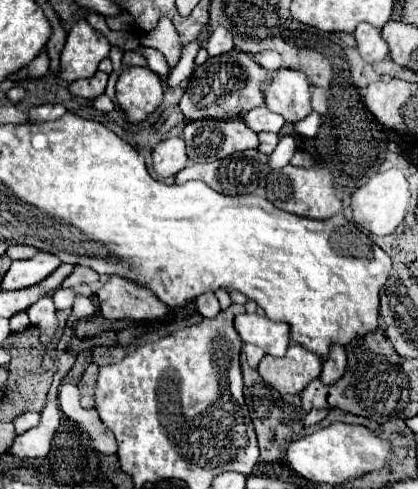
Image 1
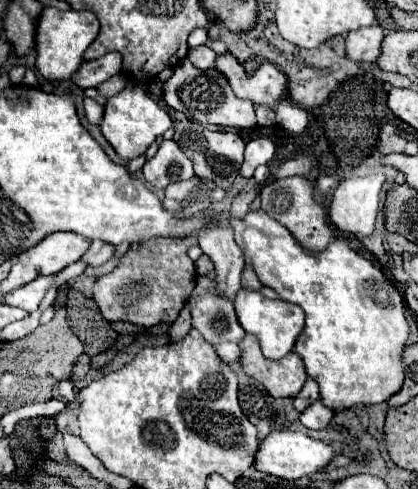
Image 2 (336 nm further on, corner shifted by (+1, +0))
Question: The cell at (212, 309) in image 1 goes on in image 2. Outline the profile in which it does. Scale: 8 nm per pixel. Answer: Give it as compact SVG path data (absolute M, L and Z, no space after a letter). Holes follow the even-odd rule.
M186 304L186 306L182 308L178 320L170 326L170 340L172 340L172 342L182 340L182 338L190 332L190 328L192 328L192 322L190 322L190 320L192 320L192 318L190 318L190 304Z

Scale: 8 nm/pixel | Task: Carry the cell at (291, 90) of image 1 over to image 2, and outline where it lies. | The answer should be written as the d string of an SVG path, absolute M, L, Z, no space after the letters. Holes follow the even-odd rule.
M226 54L218 56L214 66L228 78L238 98L252 100L254 104L262 104L266 108L276 108L286 94L288 78L272 62L264 62L254 74L248 74L242 62L236 62L232 54Z

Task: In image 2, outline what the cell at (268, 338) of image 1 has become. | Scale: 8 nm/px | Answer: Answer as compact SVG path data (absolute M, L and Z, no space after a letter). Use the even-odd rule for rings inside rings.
M240 290L236 300L234 300L234 310L236 310L236 316L238 316L238 322L240 326L256 336L260 340L260 348L262 348L262 354L270 360L280 360L284 358L292 348L294 348L294 342L296 342L296 336L300 334L302 326L304 326L304 312L300 306L296 304L290 304L290 302L284 302L280 298L272 300L272 298L266 298L262 296L260 292L252 292L252 290Z

